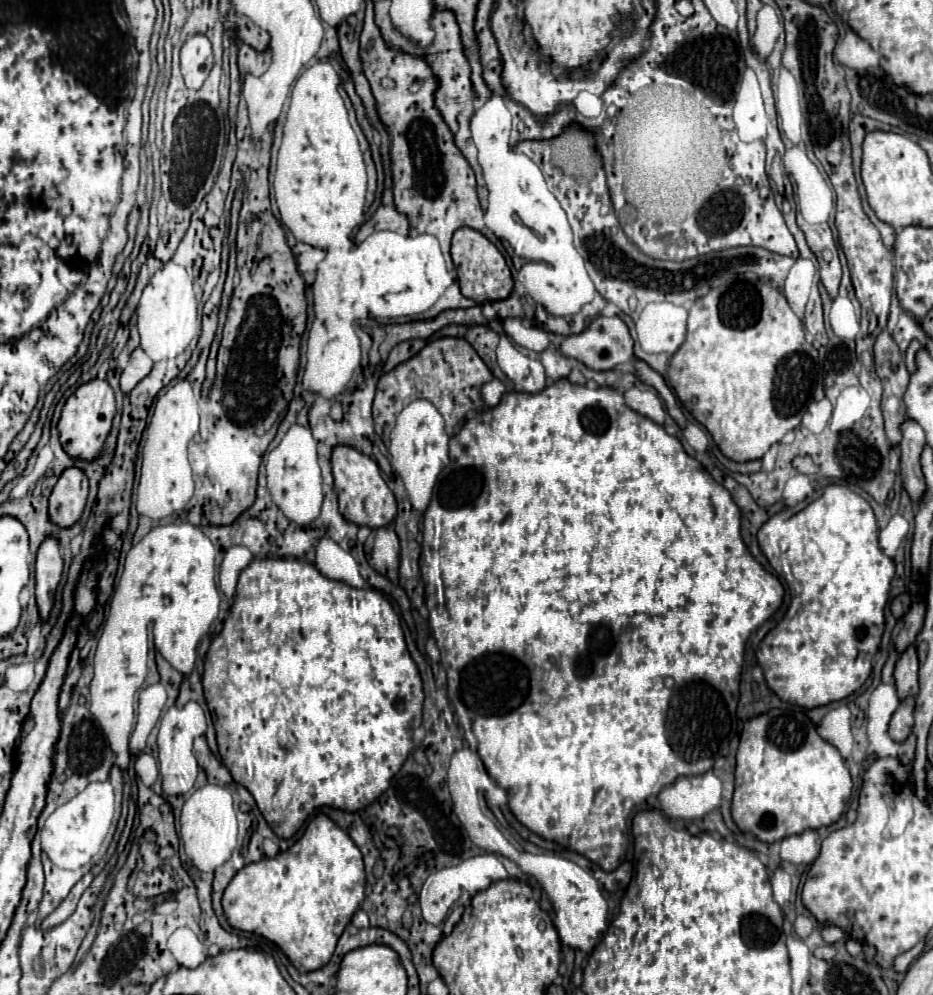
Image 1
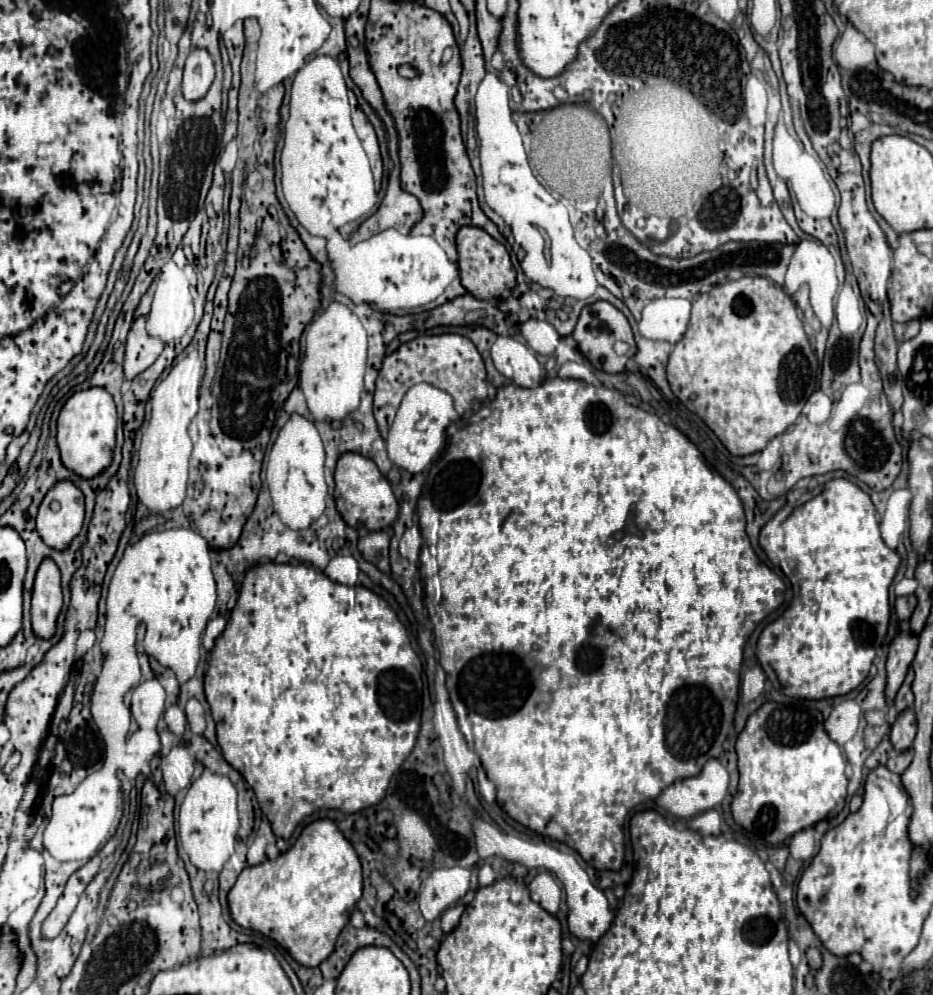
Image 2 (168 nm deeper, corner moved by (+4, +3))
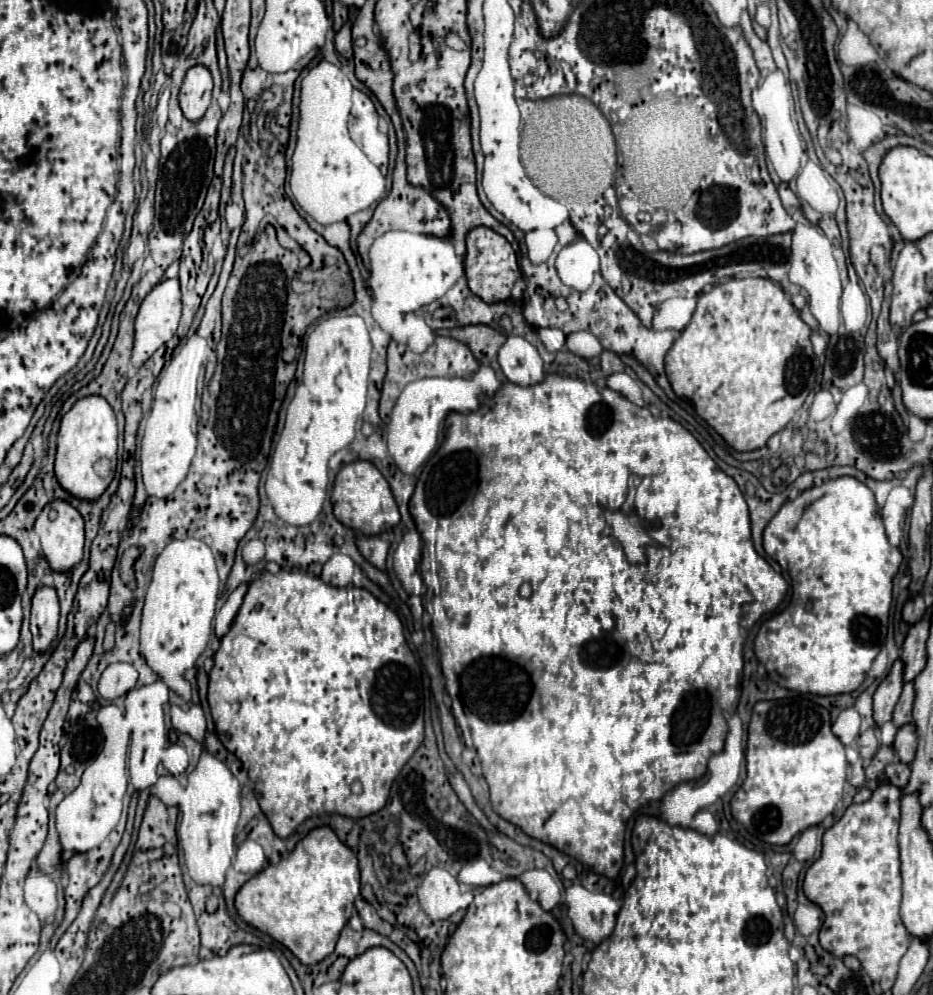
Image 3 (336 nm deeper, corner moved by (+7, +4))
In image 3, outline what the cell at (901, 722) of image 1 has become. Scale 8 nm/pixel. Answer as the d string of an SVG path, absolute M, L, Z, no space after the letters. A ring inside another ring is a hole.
M907 723L897 731L893 749L897 753L897 757L903 763L911 763L915 759L915 749L917 749L917 733L915 733L915 725Z

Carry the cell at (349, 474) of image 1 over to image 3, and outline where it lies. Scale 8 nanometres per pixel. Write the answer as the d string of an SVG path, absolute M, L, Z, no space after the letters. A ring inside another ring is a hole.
M353 461L341 467L341 471L335 477L331 501L333 501L335 517L345 527L359 529L365 535L379 535L399 523L399 509L397 509L397 503L393 499L393 493L385 477L383 477L383 487L379 487L381 477L383 475L379 473L379 469L369 461Z

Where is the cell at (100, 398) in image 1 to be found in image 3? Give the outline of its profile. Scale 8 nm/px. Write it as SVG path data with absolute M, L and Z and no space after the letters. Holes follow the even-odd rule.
M103 397L79 399L63 415L57 433L55 459L57 481L61 481L61 487L73 493L75 497L89 497L89 501L93 501L93 497L99 497L113 479L115 463L117 463L117 421L111 405Z

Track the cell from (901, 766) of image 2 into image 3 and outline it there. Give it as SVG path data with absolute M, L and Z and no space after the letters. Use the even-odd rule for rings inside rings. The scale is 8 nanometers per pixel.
M895 761L895 763L889 763L889 765L885 767L885 775L887 775L887 779L889 779L895 787L903 789L903 787L907 785L907 781L909 781L911 771L909 771L909 765L905 765L905 763L901 763L901 761Z

